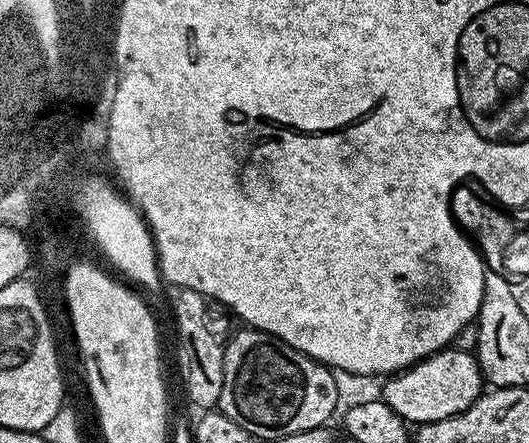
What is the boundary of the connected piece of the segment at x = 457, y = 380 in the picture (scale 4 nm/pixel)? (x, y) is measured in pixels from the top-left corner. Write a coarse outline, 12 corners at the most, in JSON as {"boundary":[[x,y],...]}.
{"boundary":[[449,346],[387,377],[384,403],[419,426],[462,414],[486,381]]}

